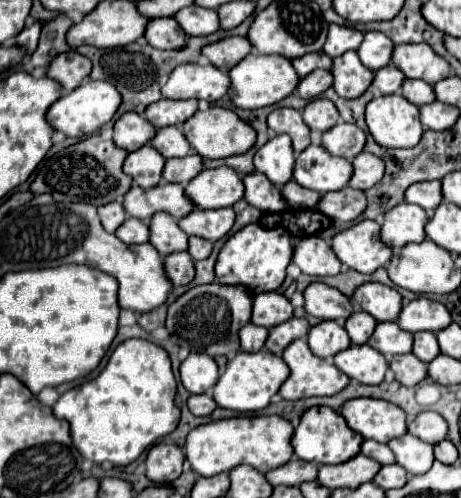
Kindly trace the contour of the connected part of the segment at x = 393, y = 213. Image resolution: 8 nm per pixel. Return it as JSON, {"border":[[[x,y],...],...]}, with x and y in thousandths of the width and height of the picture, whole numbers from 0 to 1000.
{"border":[[[870,408],[844,420],[831,432],[826,452],[826,484],[848,500],[870,500],[887,484],[918,484],[922,480],[922,448],[931,444],[926,428],[909,420],[909,412]]]}

